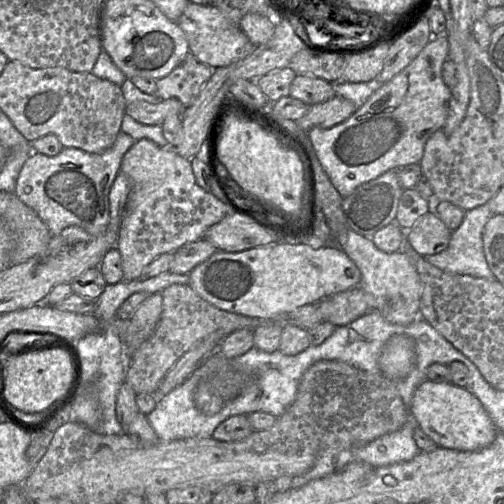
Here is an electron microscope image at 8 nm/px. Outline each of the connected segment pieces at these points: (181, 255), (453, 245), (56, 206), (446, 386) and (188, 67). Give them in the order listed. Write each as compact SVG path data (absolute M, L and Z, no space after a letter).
M207 239L184 244L174 253L169 271L175 274L189 274L197 265L208 260L216 247Z
M487 203L465 211L462 223L451 232L447 248L423 257L448 273L496 279L486 262L482 241L483 228L492 215Z
M119 131L113 145L101 154L65 147L56 156L32 152L17 178L14 193L48 226L51 235L68 227L81 227L90 235L102 235L110 222L110 188L120 172L124 154L135 140Z
M424 380L413 395L410 413L418 427L438 447L446 449L476 451L489 446L498 434L481 402L466 387L452 383Z
M190 52L185 60L167 76L157 79L155 95L160 99L178 99L188 107L211 78L214 68L201 63Z

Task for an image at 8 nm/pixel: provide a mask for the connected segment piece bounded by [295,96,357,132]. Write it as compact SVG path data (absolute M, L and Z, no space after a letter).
M341 96L316 105L310 105L307 114L295 121L302 132L312 128L329 129L347 120L357 110L355 104Z

